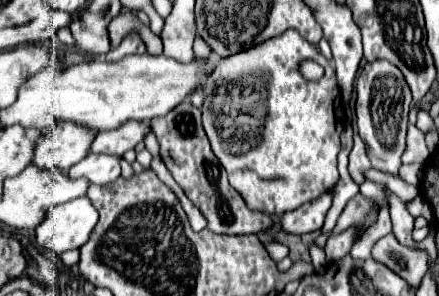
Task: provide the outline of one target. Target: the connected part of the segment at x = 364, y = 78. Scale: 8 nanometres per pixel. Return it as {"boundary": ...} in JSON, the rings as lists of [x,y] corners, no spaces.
{"boundary":[[[377,59],[367,63],[355,83],[357,103],[355,117],[359,137],[367,147],[367,155],[373,163],[373,169],[397,175],[401,167],[401,155],[405,151],[405,135],[407,135],[407,113],[411,107],[411,91],[405,83],[403,73],[385,59]]]}

